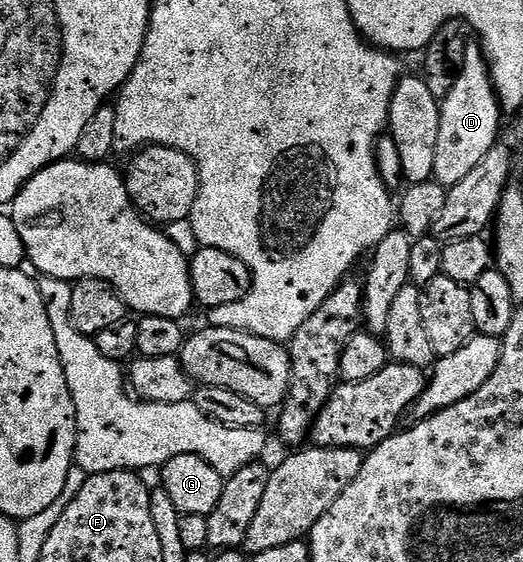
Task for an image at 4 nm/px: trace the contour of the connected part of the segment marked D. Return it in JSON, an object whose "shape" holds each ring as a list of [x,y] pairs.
{"shape":[[[480,43],[467,44],[457,81],[451,92],[440,101],[440,106],[439,143],[435,146],[433,179],[448,190],[463,182],[463,178],[467,178],[467,174],[471,174],[471,170],[479,166],[485,155],[499,143],[499,137],[503,132],[503,109],[497,98],[497,91],[493,88],[490,61]]]}

